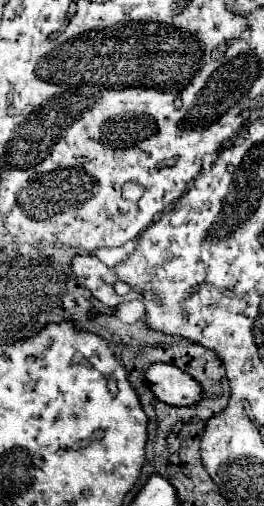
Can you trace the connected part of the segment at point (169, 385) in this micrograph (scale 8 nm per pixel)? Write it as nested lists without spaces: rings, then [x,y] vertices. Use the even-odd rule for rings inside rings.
[[[151,364],[145,372],[157,400],[171,406],[193,406],[201,400],[201,384],[191,376],[185,376],[177,366],[171,364]]]

